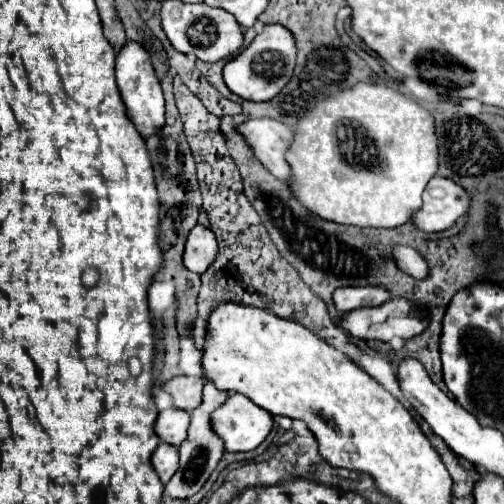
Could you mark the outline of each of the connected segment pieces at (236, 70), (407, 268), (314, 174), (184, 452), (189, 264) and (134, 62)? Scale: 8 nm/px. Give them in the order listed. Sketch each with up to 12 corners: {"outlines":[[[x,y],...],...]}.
{"outlines":[[[280,24],[224,66],[244,100],[272,100],[296,64],[294,38]],[[398,244],[392,258],[404,274],[426,280],[428,262],[416,248]],[[358,82],[236,130],[322,220],[448,230],[432,114]],[[206,382],[190,412],[180,468],[164,494],[192,498],[214,472],[224,444],[208,418],[228,394]],[[196,224],[186,240],[184,266],[204,274],[216,258],[216,238]],[[140,44],[116,54],[116,84],[144,140],[164,128],[164,96]]]}

